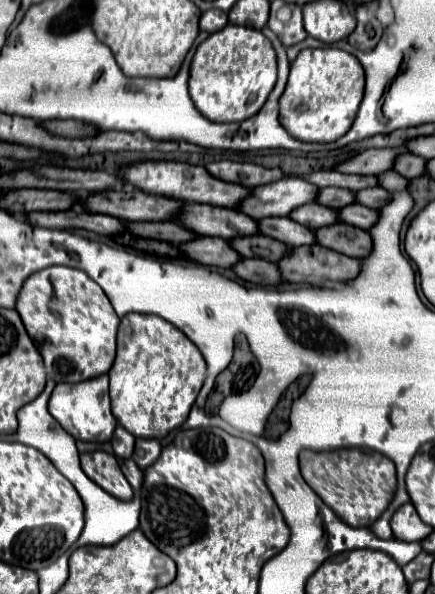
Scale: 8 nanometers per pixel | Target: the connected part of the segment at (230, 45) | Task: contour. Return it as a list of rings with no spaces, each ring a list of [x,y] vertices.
[[[228,23],[202,41],[190,65],[188,91],[196,109],[214,123],[244,121],[260,111],[276,83],[276,53],[272,43],[252,27]]]

